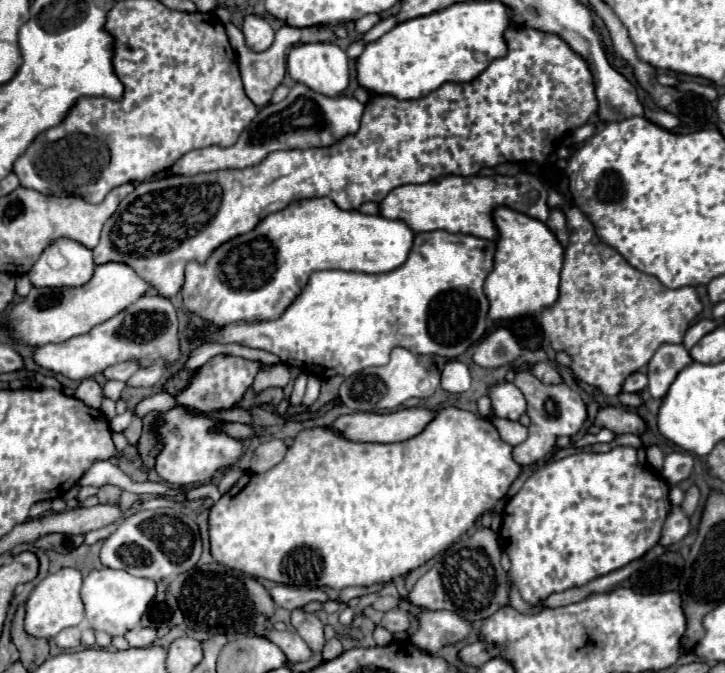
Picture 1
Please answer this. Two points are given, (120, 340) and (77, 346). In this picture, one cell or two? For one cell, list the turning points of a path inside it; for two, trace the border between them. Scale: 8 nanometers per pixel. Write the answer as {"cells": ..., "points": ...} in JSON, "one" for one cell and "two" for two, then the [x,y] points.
{"cells":"one","points":[[98,342]]}

